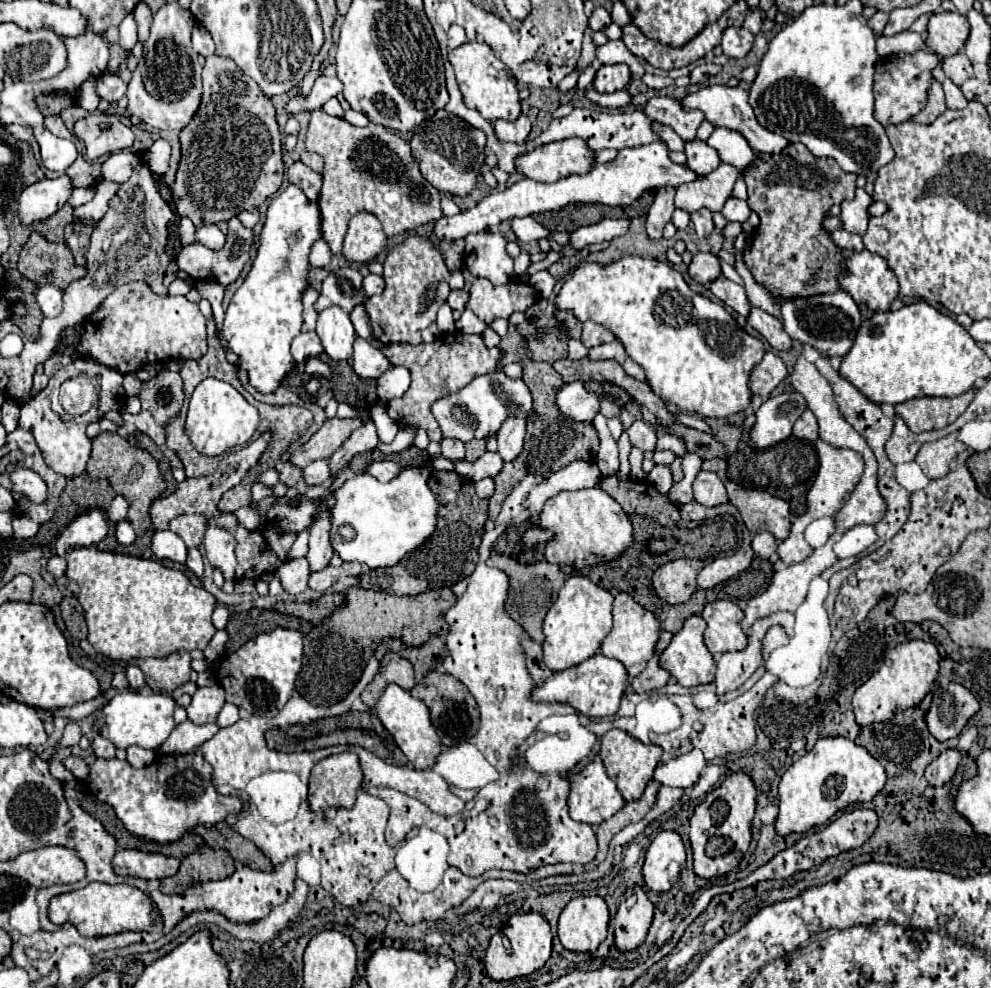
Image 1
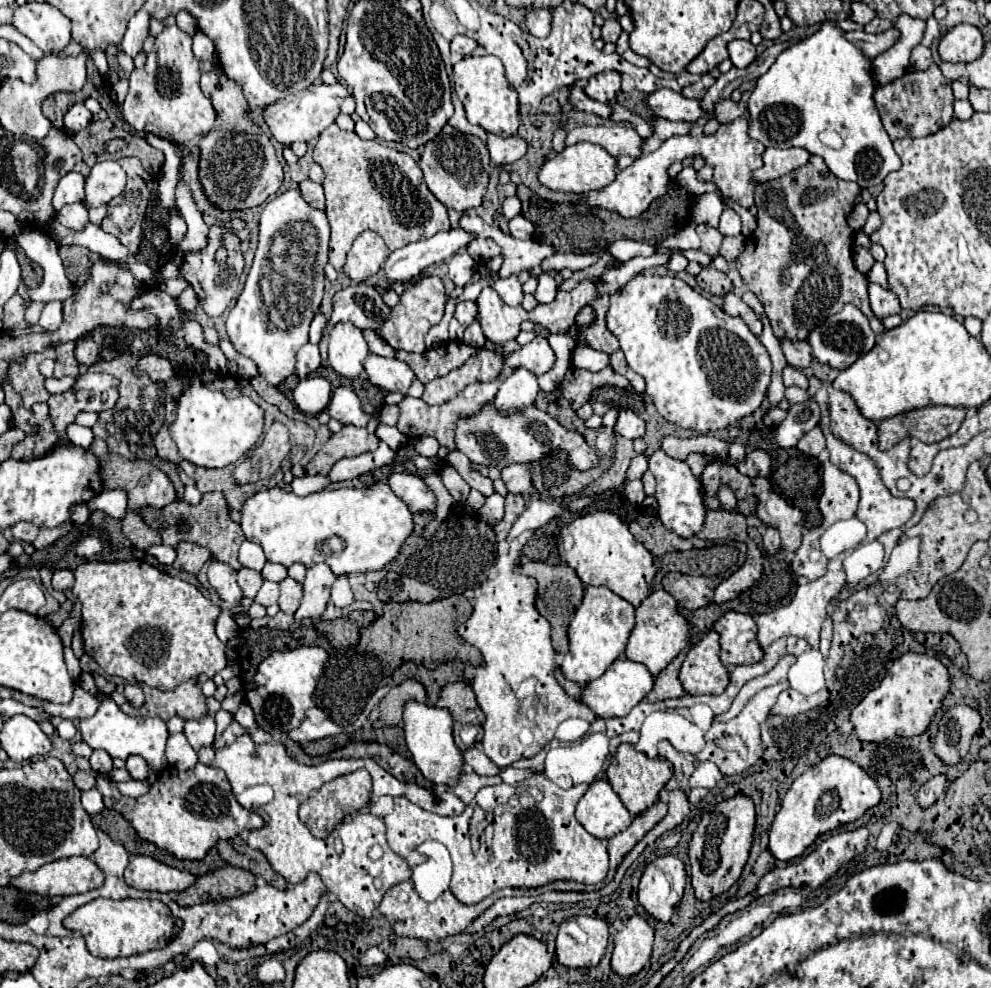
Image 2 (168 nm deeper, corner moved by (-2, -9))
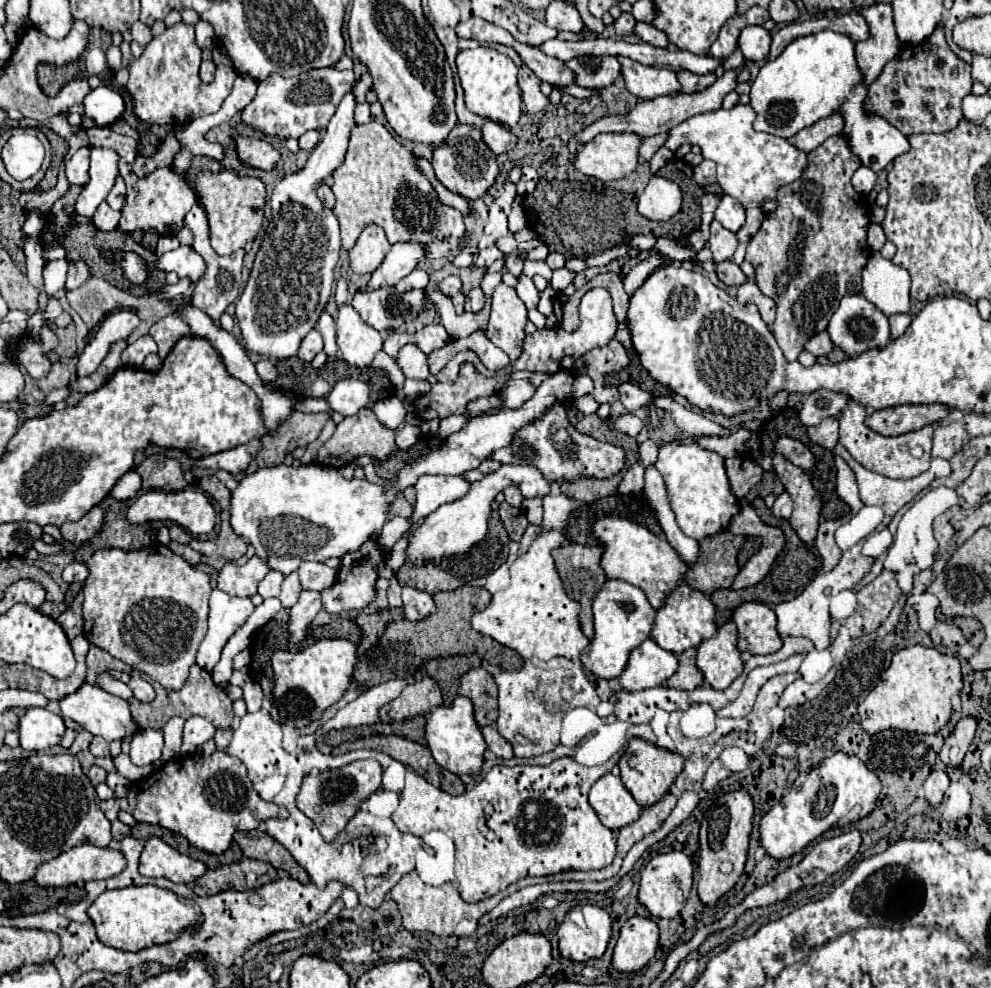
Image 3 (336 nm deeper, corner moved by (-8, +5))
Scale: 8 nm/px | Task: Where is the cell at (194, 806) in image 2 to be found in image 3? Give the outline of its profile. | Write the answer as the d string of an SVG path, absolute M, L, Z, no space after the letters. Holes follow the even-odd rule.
M221 750L209 758L199 754L179 756L173 762L163 764L151 776L133 782L127 794L127 812L137 822L159 824L171 832L181 834L191 846L221 854L229 848L231 838L237 830L253 830L265 818L287 818L288 811L273 802L265 802L247 778L245 764Z

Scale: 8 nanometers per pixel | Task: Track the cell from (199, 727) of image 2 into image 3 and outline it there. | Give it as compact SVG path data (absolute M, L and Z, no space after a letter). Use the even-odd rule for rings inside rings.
M191 716L185 720L185 730L183 730L183 746L181 746L181 754L193 754L197 750L197 746L201 746L203 742L211 740L215 734L215 726L201 718L201 716Z

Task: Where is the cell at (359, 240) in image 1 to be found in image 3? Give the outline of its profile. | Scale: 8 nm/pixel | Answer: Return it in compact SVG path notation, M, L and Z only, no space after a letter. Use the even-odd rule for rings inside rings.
M367 226L357 244L351 248L349 258L351 258L351 270L357 274L371 274L379 268L383 262L385 254L389 252L391 244L385 236L385 230L381 226Z

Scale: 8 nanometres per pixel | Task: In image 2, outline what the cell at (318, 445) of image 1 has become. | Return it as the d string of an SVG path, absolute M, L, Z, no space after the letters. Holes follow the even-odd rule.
M343 426L341 432L333 434L327 440L327 444L315 454L315 458L307 464L305 472L311 476L313 474L327 476L327 472L331 472L331 468L337 460L359 456L359 454L375 450L375 448L377 448L375 434L369 434L365 428L357 428L357 426Z

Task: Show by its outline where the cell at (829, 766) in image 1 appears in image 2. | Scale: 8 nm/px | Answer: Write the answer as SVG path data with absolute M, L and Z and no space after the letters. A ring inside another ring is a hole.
M829 756L793 782L781 802L781 810L775 814L775 820L771 824L767 848L777 860L793 860L801 856L821 834L837 830L861 818L869 808L877 806L879 800L881 790L863 768L847 758Z

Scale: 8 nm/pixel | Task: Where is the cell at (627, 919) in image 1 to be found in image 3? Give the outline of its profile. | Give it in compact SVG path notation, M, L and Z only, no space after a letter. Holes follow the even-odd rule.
M631 916L619 934L615 952L613 952L613 968L619 972L637 972L641 970L653 956L659 944L659 928L651 918Z

